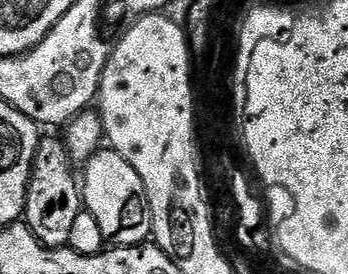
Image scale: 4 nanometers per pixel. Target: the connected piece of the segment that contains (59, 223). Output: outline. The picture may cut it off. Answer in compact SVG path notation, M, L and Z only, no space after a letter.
M42 135L38 139L33 172L29 177L28 197L25 199L24 221L45 248L66 247L71 229L79 213L83 211L83 196L73 174L73 161L60 137Z

